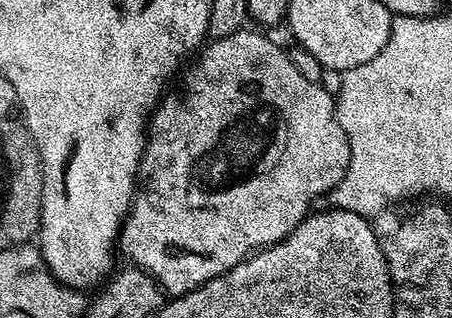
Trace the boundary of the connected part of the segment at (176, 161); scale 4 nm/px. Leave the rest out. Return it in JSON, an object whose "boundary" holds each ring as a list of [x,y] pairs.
{"boundary":[[[239,31],[226,38],[211,40],[197,54],[198,62],[186,74],[181,74],[182,82],[174,90],[171,88],[159,100],[148,121],[148,140],[146,149],[142,152],[142,161],[138,164],[130,212],[126,214],[126,220],[122,223],[120,249],[121,252],[122,249],[126,252],[126,257],[130,260],[127,262],[131,266],[145,269],[161,285],[163,294],[171,298],[191,293],[193,289],[198,289],[204,283],[224,275],[251,253],[268,245],[275,245],[277,241],[283,241],[311,212],[310,201],[316,200],[317,197],[325,198],[330,190],[340,183],[340,179],[344,179],[344,171],[348,171],[349,141],[345,137],[343,127],[340,127],[337,121],[335,98],[331,91],[329,93],[324,86],[309,81],[298,70],[297,63],[276,42],[269,41],[262,33],[246,32]]]}

